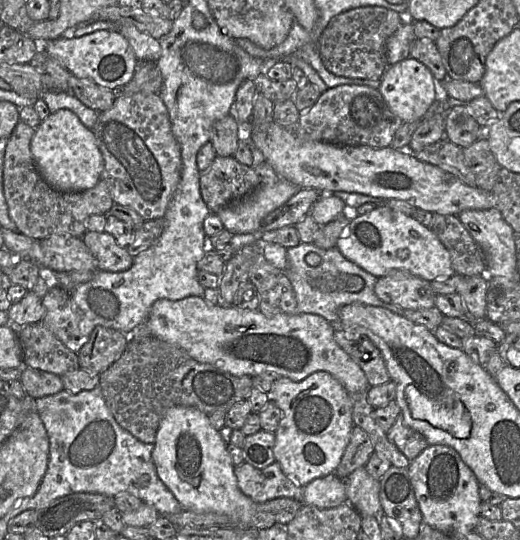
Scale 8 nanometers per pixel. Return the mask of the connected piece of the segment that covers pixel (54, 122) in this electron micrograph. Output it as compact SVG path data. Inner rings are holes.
M69 109L50 113L40 122L30 144L31 154L42 178L58 191L84 191L93 188L101 179L104 161L92 129L87 128Z

